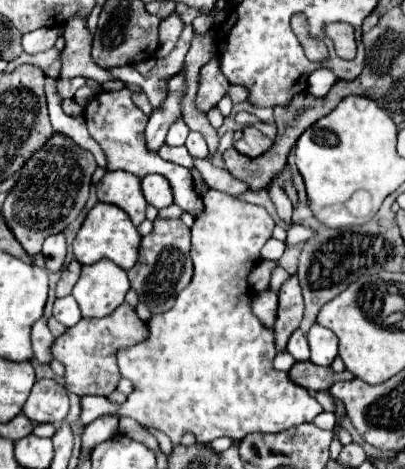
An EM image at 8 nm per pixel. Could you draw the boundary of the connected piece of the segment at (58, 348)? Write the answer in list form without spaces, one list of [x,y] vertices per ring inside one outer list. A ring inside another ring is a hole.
[[[127,303],[117,307],[107,317],[101,319],[81,319],[75,327],[69,327],[65,335],[55,339],[53,345],[53,357],[61,361],[67,369],[65,373],[65,389],[75,395],[111,395],[117,389],[117,383],[121,381],[121,373],[117,367],[117,351],[127,349],[135,343],[147,341],[149,329],[147,325],[137,317],[135,309],[131,309]]]

